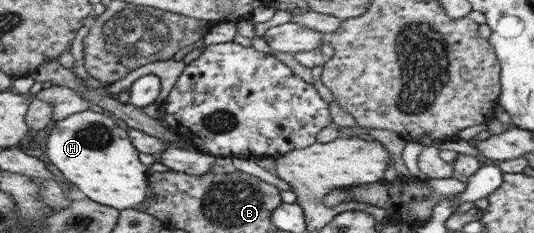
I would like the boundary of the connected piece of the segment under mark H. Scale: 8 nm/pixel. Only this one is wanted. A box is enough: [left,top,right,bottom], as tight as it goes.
[44,108,148,211]

